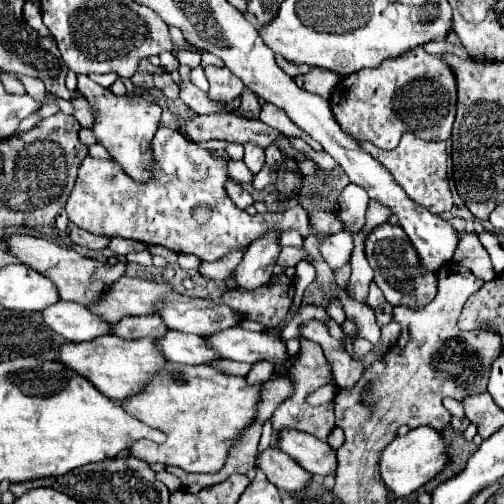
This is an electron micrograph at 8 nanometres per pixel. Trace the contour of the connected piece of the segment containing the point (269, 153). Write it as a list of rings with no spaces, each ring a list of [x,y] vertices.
[[[271,145],[265,150],[265,157],[266,164],[268,164],[275,171],[277,171],[284,162],[284,159],[281,158],[281,153],[276,145]]]

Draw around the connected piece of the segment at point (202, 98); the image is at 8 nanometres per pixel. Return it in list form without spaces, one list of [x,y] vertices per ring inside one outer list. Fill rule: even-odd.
[[[178,67],[180,77],[182,77],[182,85],[180,85],[180,99],[198,115],[202,113],[222,113],[222,105],[224,103],[212,103],[208,101],[206,93],[200,91],[194,83],[190,83],[190,67]]]

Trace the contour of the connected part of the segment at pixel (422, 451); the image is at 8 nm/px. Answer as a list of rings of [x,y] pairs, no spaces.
[[[416,427],[404,437],[396,437],[384,451],[380,459],[380,473],[384,479],[384,485],[396,495],[406,497],[414,491],[418,491],[422,485],[432,481],[440,471],[446,469],[450,463],[448,457],[448,445],[440,431],[434,427]]]

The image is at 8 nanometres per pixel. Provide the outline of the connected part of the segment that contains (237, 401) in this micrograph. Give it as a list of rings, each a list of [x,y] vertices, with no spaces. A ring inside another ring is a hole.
[[[166,363],[166,367],[146,385],[146,389],[142,389],[138,395],[122,401],[122,405],[124,405],[124,409],[128,409],[128,413],[136,415],[146,425],[164,429],[168,439],[162,445],[152,443],[152,441],[136,441],[136,445],[132,445],[132,449],[130,449],[130,455],[134,455],[136,459],[144,459],[148,463],[176,465],[176,467],[182,467],[186,473],[216,473],[216,471],[220,471],[228,459],[232,445],[240,439],[240,433],[256,421],[256,405],[262,395],[262,385],[264,383],[248,385],[246,377],[226,375],[224,371],[220,371],[216,367],[204,367],[204,365],[192,367],[192,365]]]

